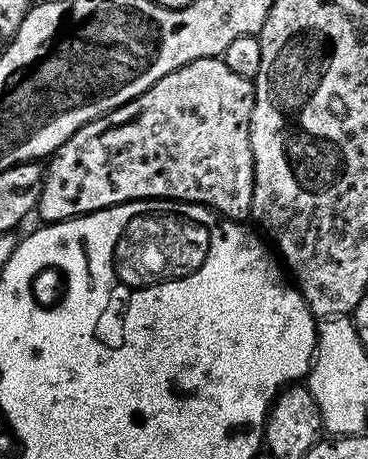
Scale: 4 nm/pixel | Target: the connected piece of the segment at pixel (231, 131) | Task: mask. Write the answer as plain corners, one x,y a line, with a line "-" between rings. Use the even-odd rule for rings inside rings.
203,57
194,59
182,67
178,67
170,75
158,79
158,83
151,85
142,95
130,99
130,103
122,103
109,113
103,113
98,119
78,127
62,147
58,147
51,157
47,158
48,170
43,170
40,183
40,203
38,213
44,216
45,222
68,221
71,217
84,217
87,213
93,213
99,209
109,209
115,205
121,205
127,201
141,201
146,203
152,197
166,197
170,201
189,201
195,205
206,205
209,209
229,217
231,221
243,222
249,216
254,195
254,159
250,147
250,115
254,111
255,84
249,78
242,75
234,75
230,67
220,57

